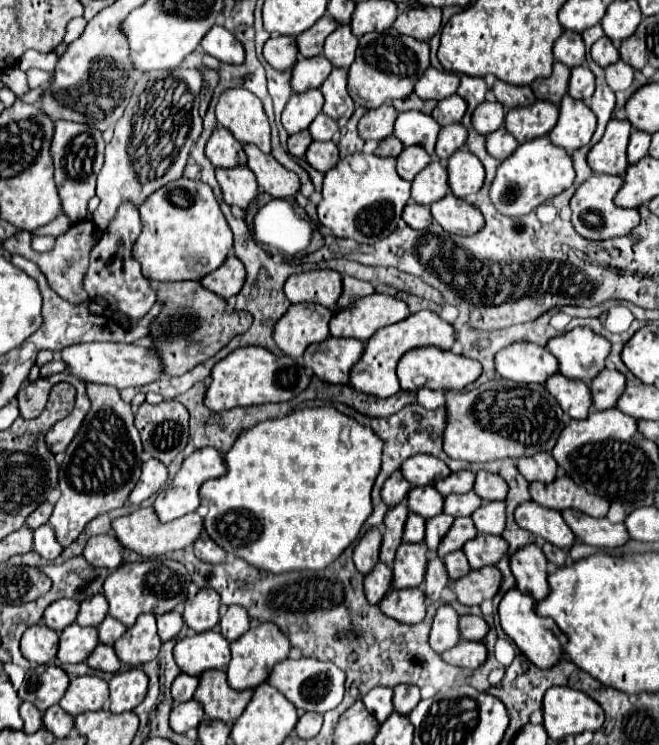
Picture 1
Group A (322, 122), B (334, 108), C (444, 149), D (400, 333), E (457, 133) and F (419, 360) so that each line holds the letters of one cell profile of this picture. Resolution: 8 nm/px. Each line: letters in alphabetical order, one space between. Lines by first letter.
A
B
C E
D
F

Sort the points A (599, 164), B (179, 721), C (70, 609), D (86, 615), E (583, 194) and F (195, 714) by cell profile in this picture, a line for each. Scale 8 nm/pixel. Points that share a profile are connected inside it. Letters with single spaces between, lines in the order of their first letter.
A
B F
C
D
E

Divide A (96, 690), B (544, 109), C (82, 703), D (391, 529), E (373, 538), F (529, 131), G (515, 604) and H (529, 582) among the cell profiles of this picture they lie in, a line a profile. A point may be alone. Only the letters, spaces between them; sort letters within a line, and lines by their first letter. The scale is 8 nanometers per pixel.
A C
B F
D
E
G
H

